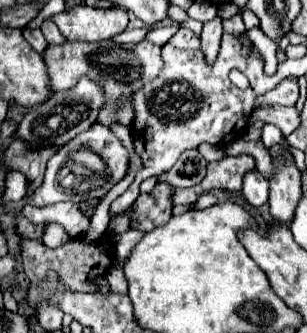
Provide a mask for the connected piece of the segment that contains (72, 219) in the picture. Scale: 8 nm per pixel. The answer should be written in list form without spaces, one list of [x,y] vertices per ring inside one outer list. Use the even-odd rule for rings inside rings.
[[[54,203],[48,207],[24,205],[22,213],[26,215],[28,221],[36,225],[50,225],[50,223],[62,225],[70,238],[80,237],[82,233],[86,233],[90,225],[90,221],[78,211],[78,205],[74,203]]]

